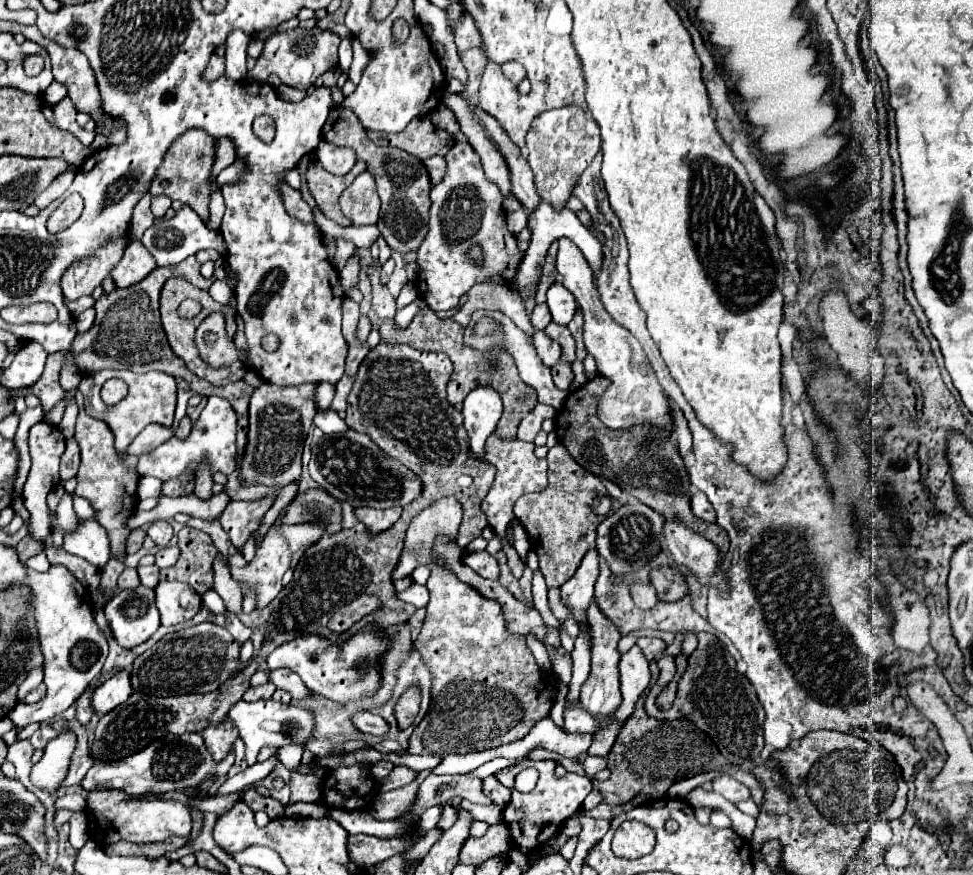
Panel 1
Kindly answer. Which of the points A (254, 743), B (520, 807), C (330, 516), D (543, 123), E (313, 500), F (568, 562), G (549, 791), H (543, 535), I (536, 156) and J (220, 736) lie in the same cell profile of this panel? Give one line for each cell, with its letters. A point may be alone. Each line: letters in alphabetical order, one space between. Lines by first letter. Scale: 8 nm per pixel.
A
B G
C E
D I
F H
J

